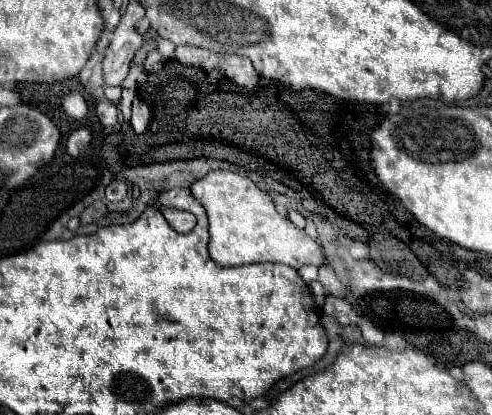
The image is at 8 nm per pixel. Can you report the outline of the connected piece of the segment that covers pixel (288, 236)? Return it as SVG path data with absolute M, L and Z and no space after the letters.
M208 172L190 186L194 200L208 216L208 252L218 266L242 266L254 262L280 262L292 268L304 264L320 266L324 262L320 246L298 230L288 218L282 218L270 196L256 188L250 178L234 172Z

